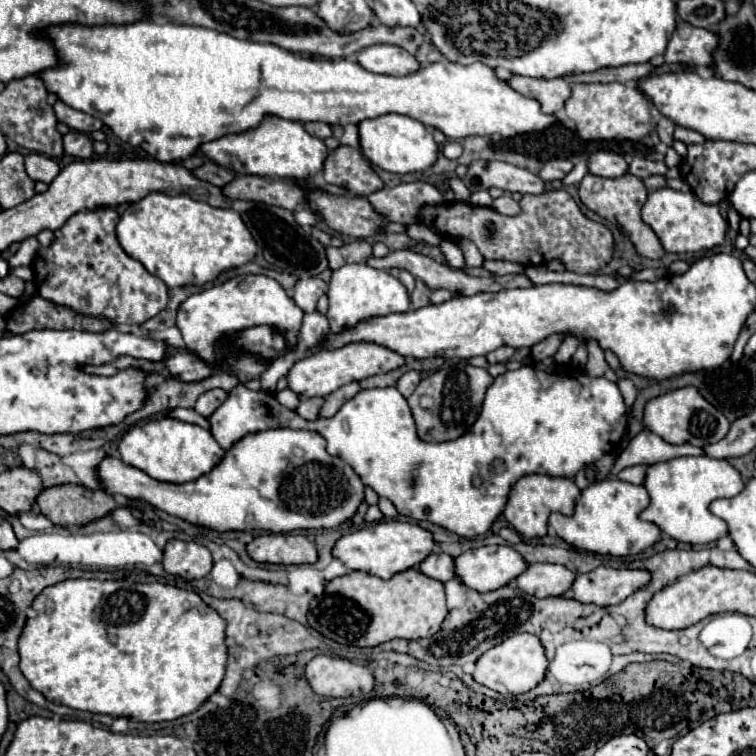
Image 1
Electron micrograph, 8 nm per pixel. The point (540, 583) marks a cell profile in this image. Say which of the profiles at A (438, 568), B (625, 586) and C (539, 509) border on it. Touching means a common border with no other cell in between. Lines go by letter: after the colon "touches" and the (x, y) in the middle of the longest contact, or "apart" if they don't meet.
A: apart
B: touches (572, 583)
C: apart

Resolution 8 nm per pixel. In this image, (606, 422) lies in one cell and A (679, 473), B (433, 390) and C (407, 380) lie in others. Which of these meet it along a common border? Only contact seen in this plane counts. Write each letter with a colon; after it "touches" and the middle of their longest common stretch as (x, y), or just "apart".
A: apart
B: touches (452, 439)
C: touches (400, 393)

